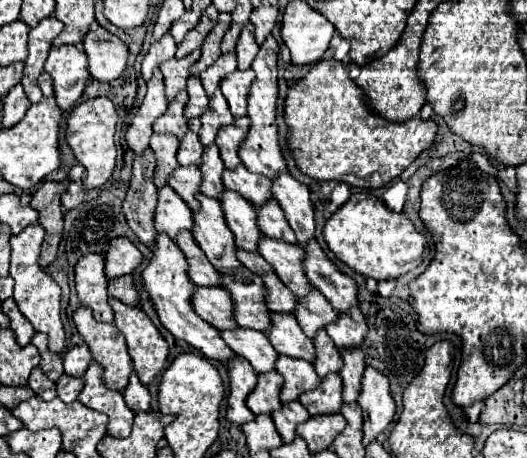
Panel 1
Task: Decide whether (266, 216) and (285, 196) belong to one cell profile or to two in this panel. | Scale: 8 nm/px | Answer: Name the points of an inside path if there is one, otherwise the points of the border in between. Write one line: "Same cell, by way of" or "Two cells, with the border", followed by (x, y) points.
Two cells, with the border (273, 198), (275, 198), (279, 207), (283, 210), (291, 229), (295, 232), (298, 244)

